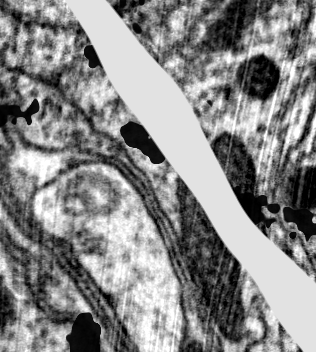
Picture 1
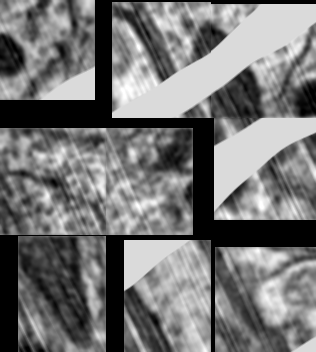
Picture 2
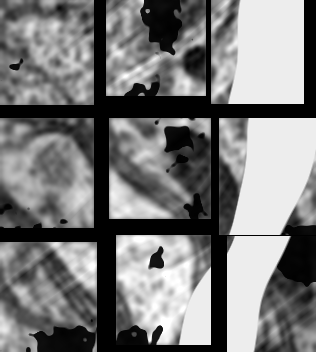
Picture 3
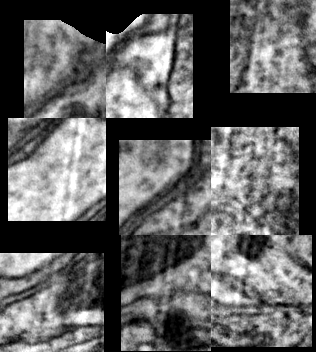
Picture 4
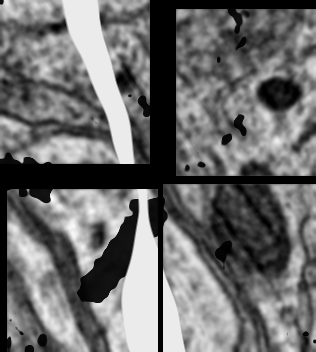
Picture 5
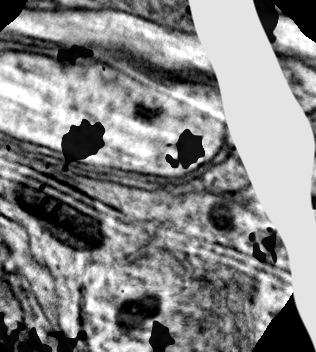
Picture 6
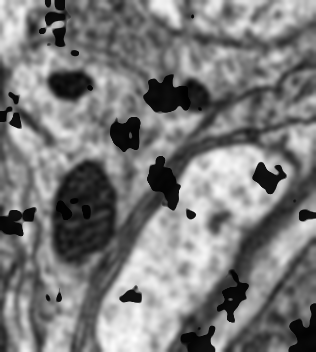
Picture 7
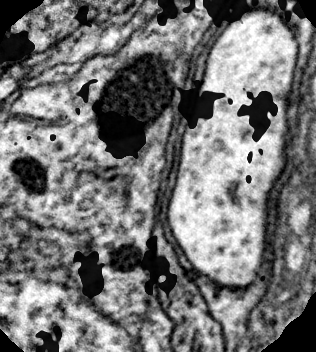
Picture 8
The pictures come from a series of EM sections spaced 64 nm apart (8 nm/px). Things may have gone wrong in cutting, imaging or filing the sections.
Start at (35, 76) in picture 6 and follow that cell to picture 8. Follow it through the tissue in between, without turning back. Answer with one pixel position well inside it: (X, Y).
(232, 152)

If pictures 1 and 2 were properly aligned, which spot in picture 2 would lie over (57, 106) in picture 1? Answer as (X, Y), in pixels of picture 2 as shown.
(64, 200)

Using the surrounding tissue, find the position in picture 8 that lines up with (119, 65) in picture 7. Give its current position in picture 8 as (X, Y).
(51, 223)

